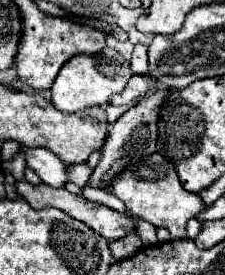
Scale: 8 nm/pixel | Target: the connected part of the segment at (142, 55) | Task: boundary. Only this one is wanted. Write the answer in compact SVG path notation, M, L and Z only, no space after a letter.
M146 44L134 46L130 66L132 66L134 74L148 74L148 46Z

